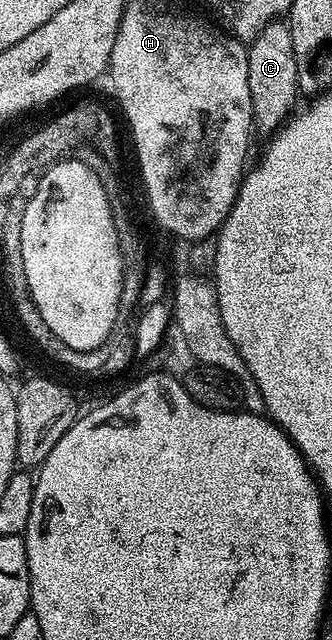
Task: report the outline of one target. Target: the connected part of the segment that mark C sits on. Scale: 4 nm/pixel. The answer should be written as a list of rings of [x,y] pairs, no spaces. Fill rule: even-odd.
[[[286,21],[270,23],[253,39],[246,51],[248,59],[248,86],[251,89],[253,126],[260,132],[277,132],[291,114],[290,106],[299,97],[297,57],[292,47],[292,33]]]

